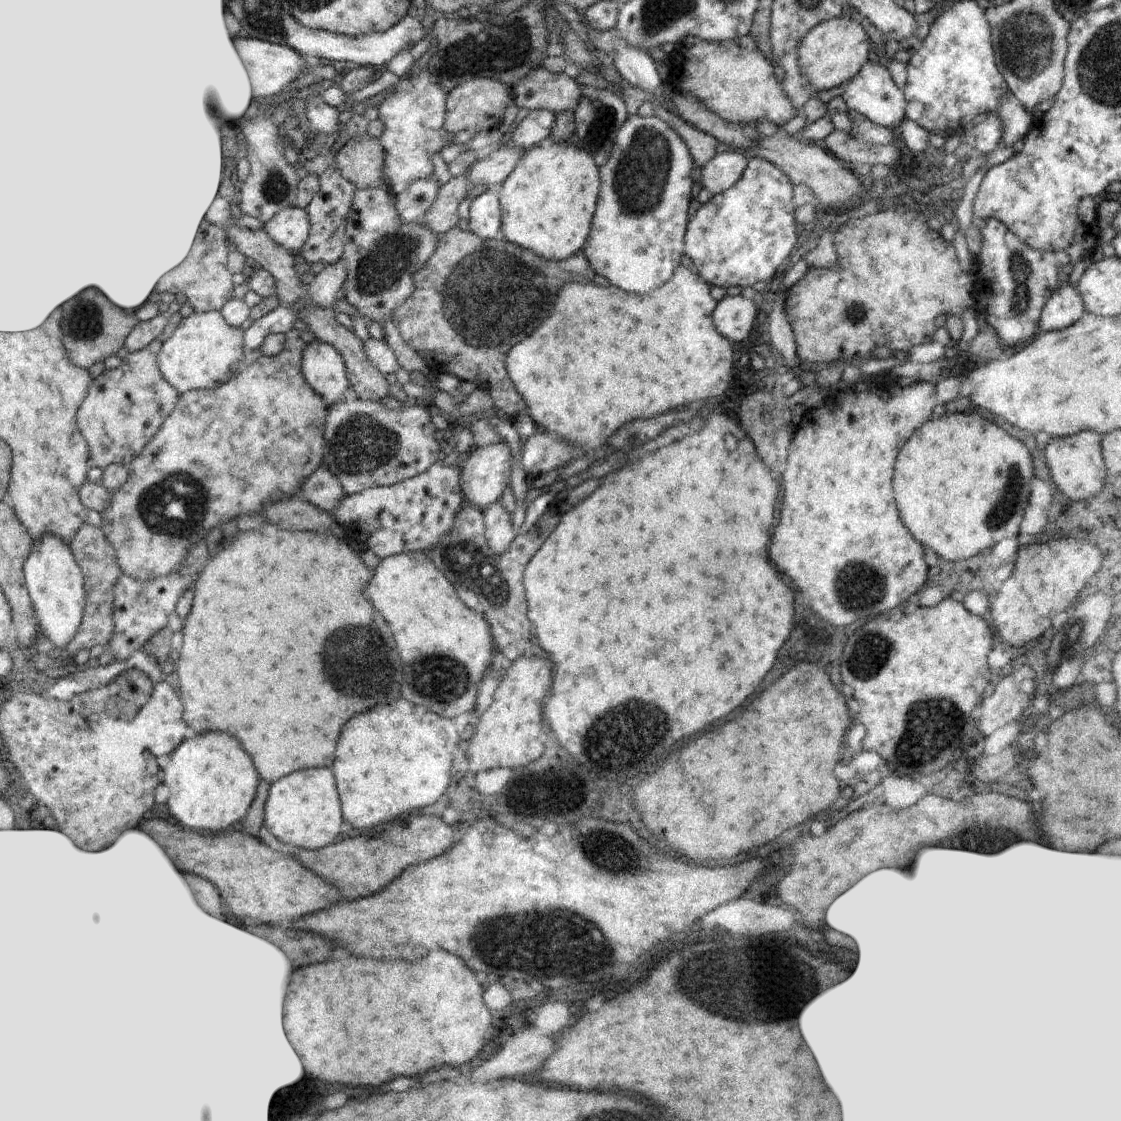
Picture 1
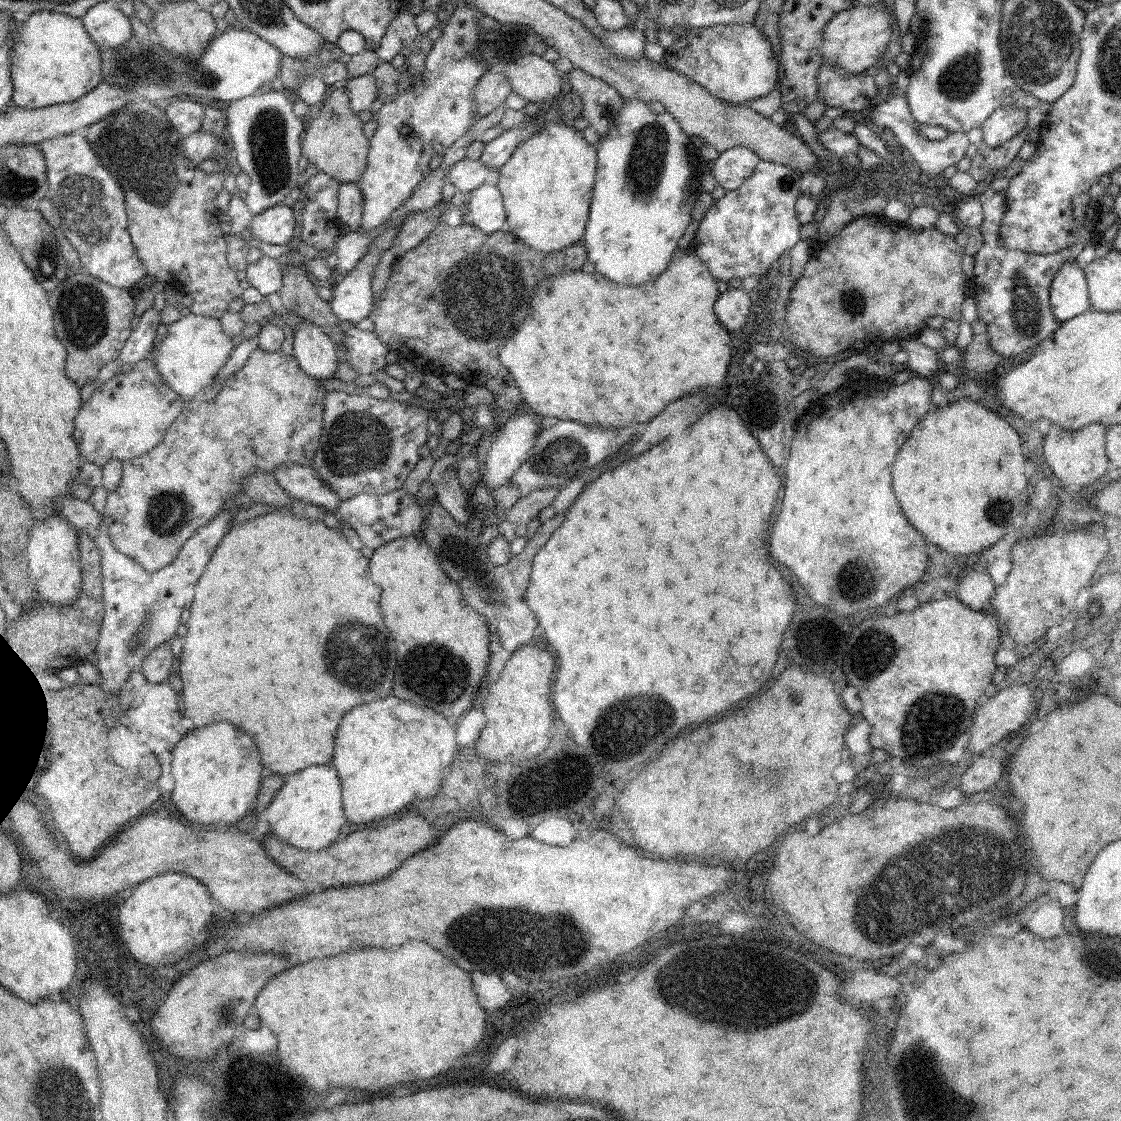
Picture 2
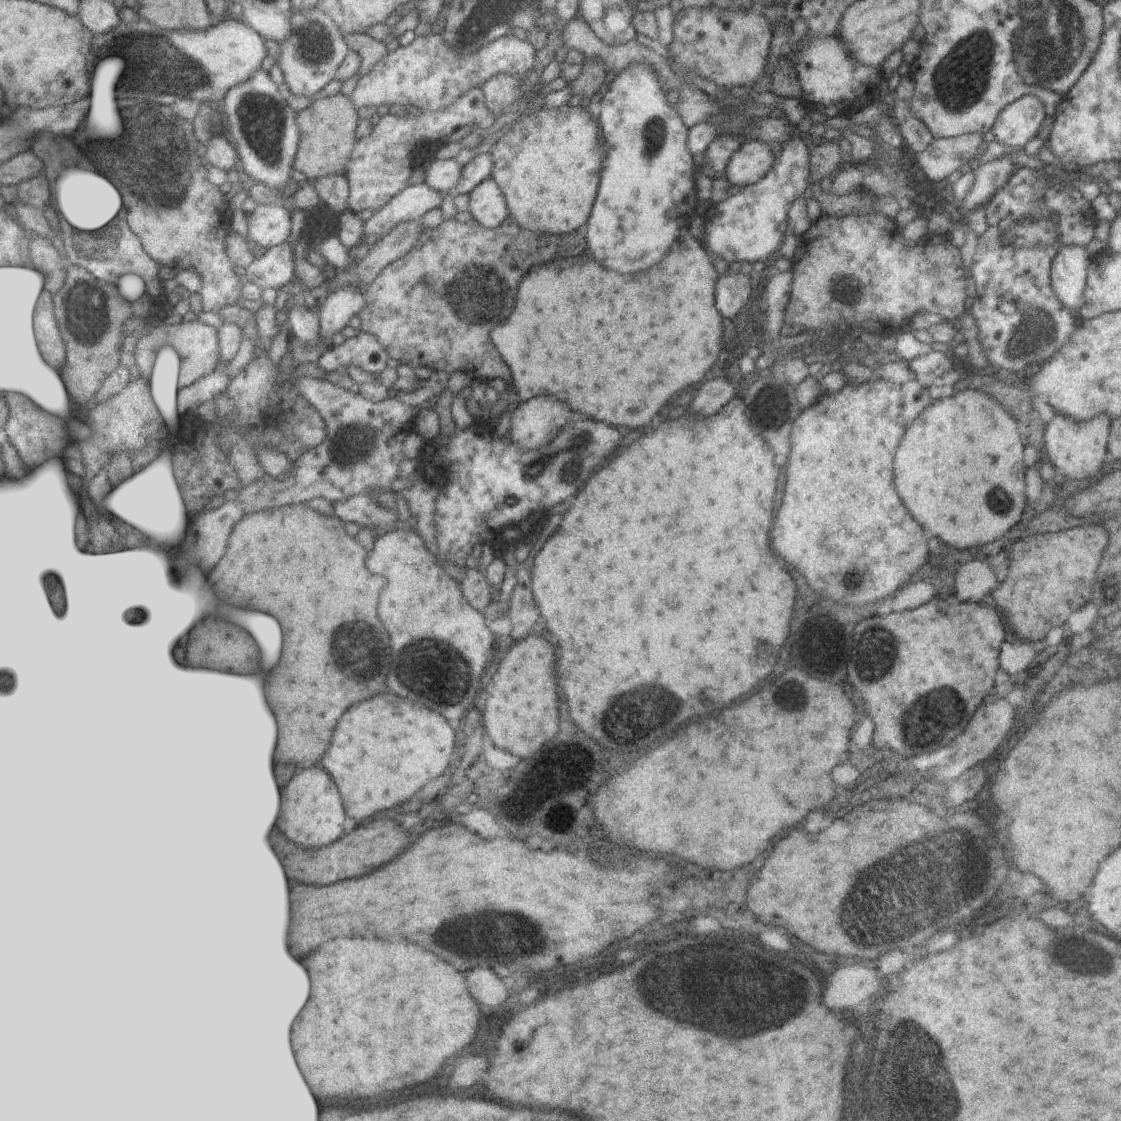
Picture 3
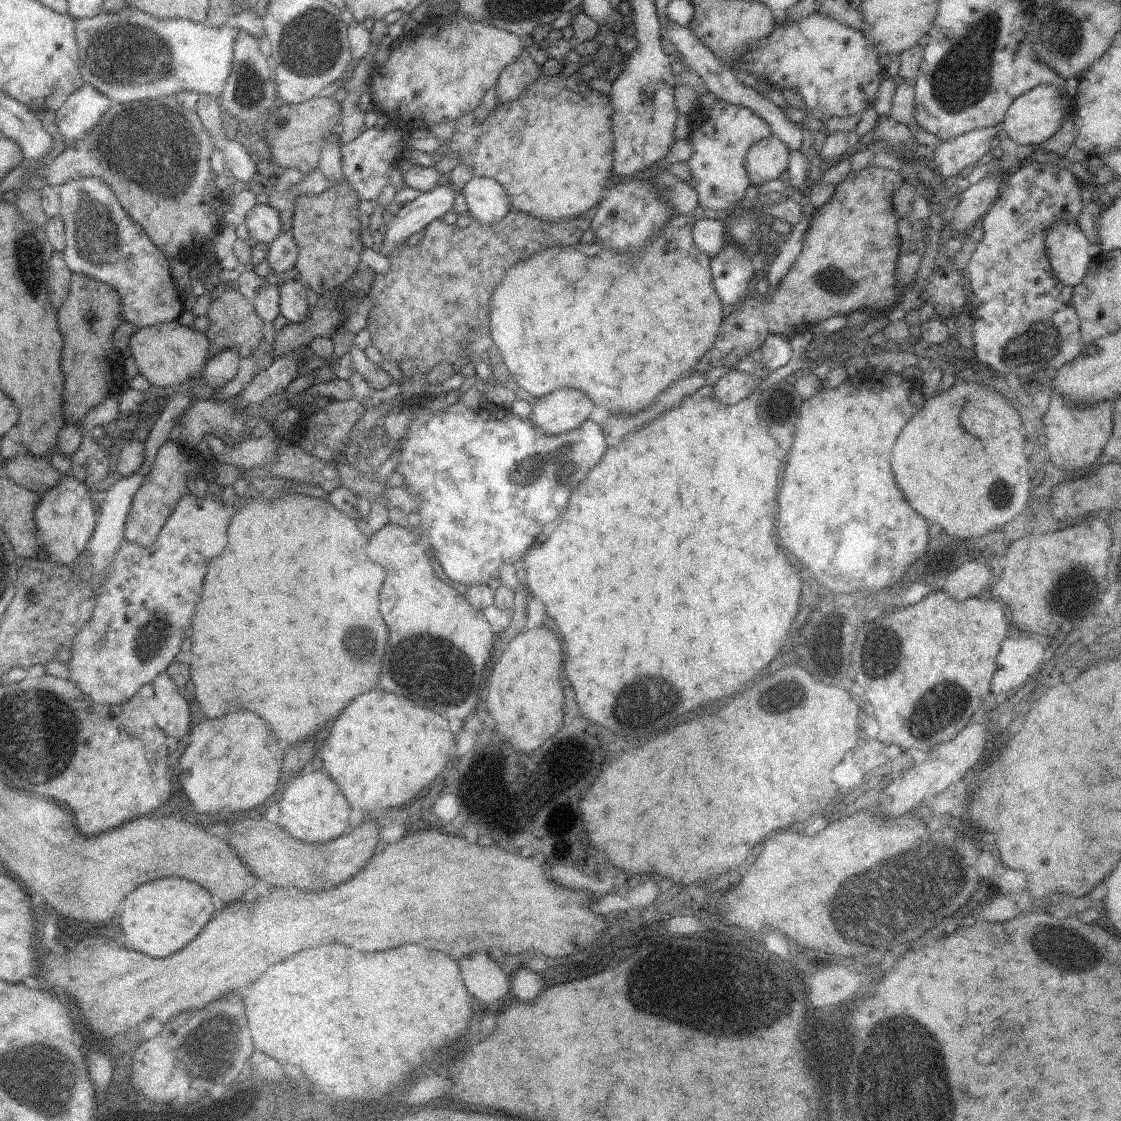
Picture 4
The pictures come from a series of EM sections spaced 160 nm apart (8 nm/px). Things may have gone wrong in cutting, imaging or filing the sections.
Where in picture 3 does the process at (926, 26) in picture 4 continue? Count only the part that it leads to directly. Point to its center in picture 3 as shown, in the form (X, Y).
(875, 26)

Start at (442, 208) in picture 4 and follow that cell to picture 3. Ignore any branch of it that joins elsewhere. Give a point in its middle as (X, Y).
(482, 166)

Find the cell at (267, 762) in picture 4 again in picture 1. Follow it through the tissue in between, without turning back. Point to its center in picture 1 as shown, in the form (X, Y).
(213, 783)

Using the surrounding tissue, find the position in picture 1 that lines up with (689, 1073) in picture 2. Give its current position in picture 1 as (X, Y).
(689, 1073)

